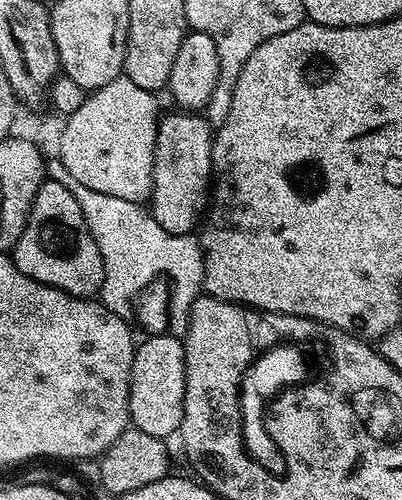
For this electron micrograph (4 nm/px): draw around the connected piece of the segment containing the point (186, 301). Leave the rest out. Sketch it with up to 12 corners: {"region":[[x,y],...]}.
{"region":[[73,191],[105,279],[97,297],[130,318],[139,292],[166,279],[170,332],[186,334],[204,292],[200,238],[165,231],[138,201]]}

